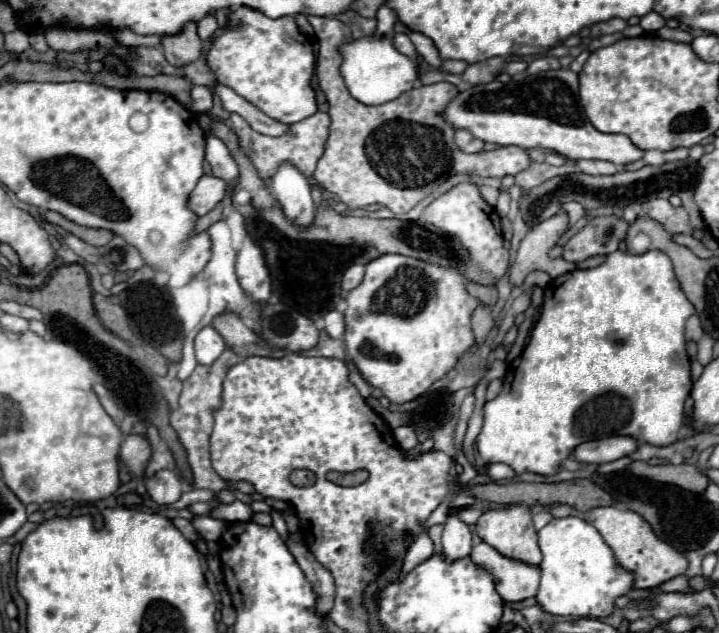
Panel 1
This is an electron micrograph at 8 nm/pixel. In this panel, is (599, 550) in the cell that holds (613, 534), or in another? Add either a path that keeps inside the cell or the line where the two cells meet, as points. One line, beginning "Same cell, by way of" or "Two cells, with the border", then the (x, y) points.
Two cells, with the border (586, 518), (599, 531), (605, 543), (613, 550), (619, 565), (635, 573), (636, 581), (634, 588)

